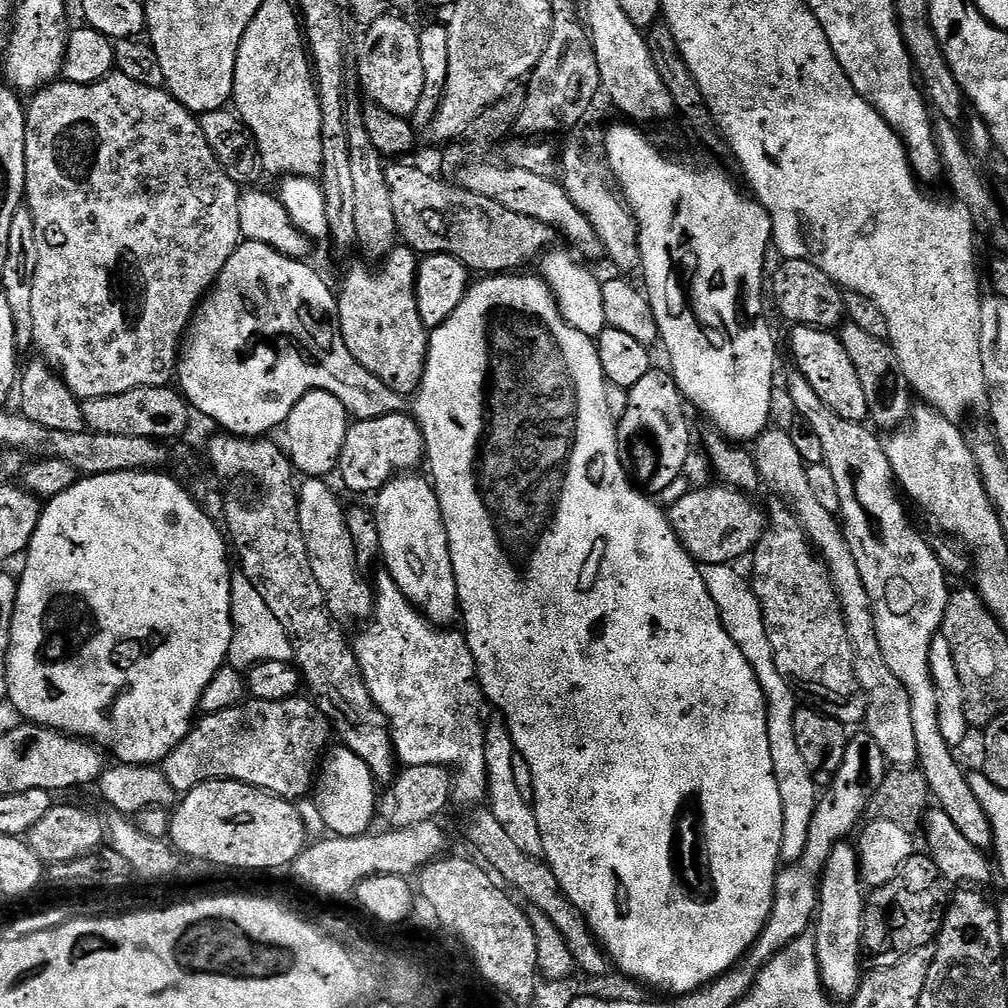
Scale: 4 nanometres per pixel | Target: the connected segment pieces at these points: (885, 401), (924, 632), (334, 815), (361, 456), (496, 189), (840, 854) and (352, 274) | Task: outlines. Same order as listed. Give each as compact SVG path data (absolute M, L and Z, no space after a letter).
M850 322L839 325L838 335L842 346L846 346L846 354L850 358L850 362L854 362L858 382L862 382L862 390L866 393L868 420L877 429L895 430L899 428L907 421L914 407L914 393L908 387L906 378L898 366L898 358L894 354L892 345L882 338L874 338L868 331L862 330Z
M799 374L787 377L786 396L791 407L792 404L796 407L795 415L810 422L810 427L822 442L823 464L830 468L838 490L838 519L846 534L846 542L850 542L854 563L862 574L862 583L872 604L874 629L877 630L882 656L891 673L902 682L909 694L918 767L926 778L928 791L938 807L950 814L954 826L962 830L969 842L974 842L974 846L982 850L991 849L990 822L974 798L974 790L970 790L966 772L956 761L957 753L948 746L939 730L939 690L932 680L928 663L932 639L941 635L944 627L950 595L949 577L936 557L935 547L924 541L923 534L912 525L904 509L905 501L898 491L881 437L876 437L877 433L867 423L846 422L846 418L838 418L838 414L834 414L834 410L830 410L818 394L814 394L810 382Z
M341 744L333 745L321 759L314 788L319 792L320 818L331 835L356 837L371 829L378 810L378 785L366 762L353 751Z
M403 411L369 415L367 420L349 423L346 442L342 444L342 454L338 465L338 477L352 492L375 494L388 485L397 474L408 474L426 460L424 435L415 416Z
M469 162L459 169L459 187L470 190L474 194L482 194L482 198L490 198L506 206L506 210L514 210L514 214L526 214L526 218L538 218L538 222L551 224L561 237L568 239L569 249L577 248L588 260L601 259L604 248L600 245L598 234L594 234L594 226L586 222L582 210L570 202L564 185L559 179L542 174L533 174L530 170L509 168L503 162L497 164L475 164Z
M848 843L836 844L834 850L830 850L830 858L826 858L826 866L820 876L820 902L816 905L814 917L818 970L824 988L836 1002L852 1000L862 979L860 948L862 952L866 888L860 878L857 845Z
M397 246L384 257L380 268L375 272L367 263L356 264L344 276L340 288L336 292L336 309L340 319L342 338L346 342L346 350L374 374L392 392L396 392L401 398L408 398L420 389L420 383L424 377L424 367L428 357L428 338L430 329L424 325L418 314L418 302L416 301L416 272L420 268L420 260L417 253L407 246Z

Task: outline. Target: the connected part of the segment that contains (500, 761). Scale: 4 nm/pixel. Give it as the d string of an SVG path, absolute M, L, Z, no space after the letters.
M496 718L496 720L487 721L484 730L484 753L488 771L490 807L494 818L498 818L498 823L506 829L506 835L518 845L523 853L537 858L543 857L542 830L538 830L538 818L533 801L522 798L522 793L514 782L514 758L518 753L503 719Z

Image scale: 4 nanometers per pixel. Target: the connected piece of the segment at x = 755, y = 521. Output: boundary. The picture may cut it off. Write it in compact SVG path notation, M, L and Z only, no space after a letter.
M715 486L716 488L696 488L693 487L684 497L678 498L667 509L666 515L668 525L674 530L678 542L697 564L731 564L735 565L736 560L740 560L749 555L755 549L756 543L764 536L766 527L766 516L755 504L753 497L747 492L740 492L738 489L725 486Z

